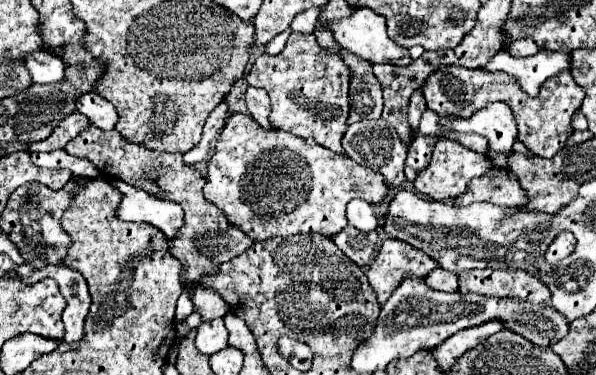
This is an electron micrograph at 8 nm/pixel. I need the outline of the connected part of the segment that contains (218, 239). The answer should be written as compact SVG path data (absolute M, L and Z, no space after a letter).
M88 126L84 132L80 132L72 142L66 144L64 150L72 156L88 158L102 174L118 176L118 180L142 188L158 198L174 200L184 208L184 226L180 228L180 234L174 240L170 240L170 252L182 262L182 284L186 284L188 280L198 282L202 274L216 272L218 264L238 256L248 246L252 246L252 240L234 226L230 226L222 210L218 210L212 202L208 202L202 196L204 176L194 166L184 164L182 154L148 150L146 146L128 142L116 130L104 132L96 126Z

